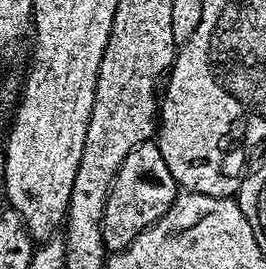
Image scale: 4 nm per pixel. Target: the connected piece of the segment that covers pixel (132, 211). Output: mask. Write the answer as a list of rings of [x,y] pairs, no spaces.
[[[149,140],[135,146],[130,156],[122,160],[122,168],[118,168],[118,176],[108,193],[100,225],[105,251],[125,250],[147,226],[153,226],[172,207],[177,193],[176,181],[170,176],[170,168],[166,168],[166,160],[162,160],[159,145]]]

